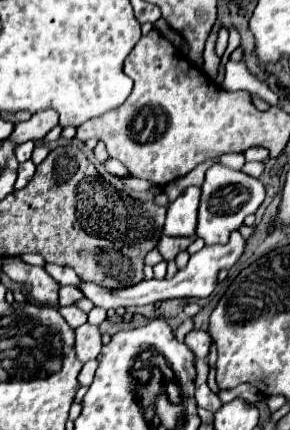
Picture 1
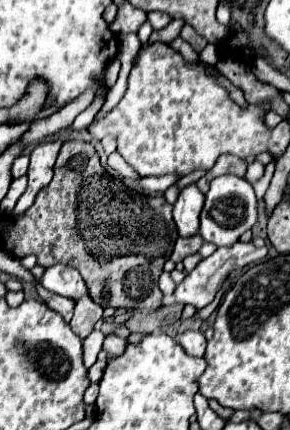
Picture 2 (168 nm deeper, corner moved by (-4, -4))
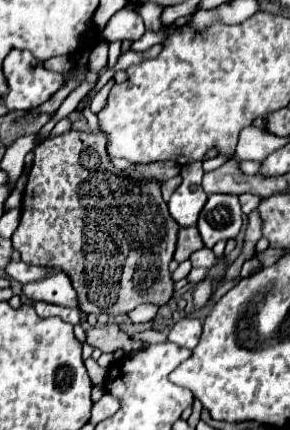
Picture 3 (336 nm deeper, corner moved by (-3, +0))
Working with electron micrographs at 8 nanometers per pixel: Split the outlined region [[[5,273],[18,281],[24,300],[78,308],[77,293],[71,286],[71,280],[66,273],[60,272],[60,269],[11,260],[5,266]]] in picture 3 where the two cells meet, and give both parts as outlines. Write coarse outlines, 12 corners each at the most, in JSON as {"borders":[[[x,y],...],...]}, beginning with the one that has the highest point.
{"borders":[[[9,261],[5,273],[21,286],[60,269]],[[66,273],[20,287],[24,300],[78,308]]]}

